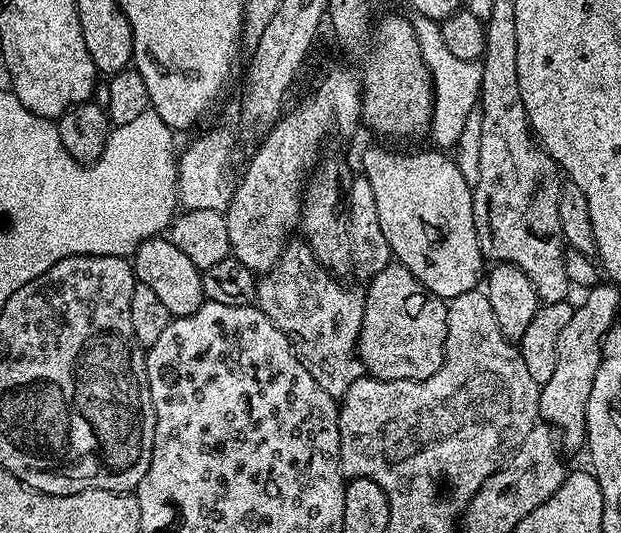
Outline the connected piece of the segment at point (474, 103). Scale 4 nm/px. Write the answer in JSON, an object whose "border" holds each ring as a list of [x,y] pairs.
{"border":[[[415,16],[412,24],[416,39],[420,43],[422,62],[428,67],[430,80],[434,82],[434,111],[430,123],[430,137],[438,144],[435,146],[450,149],[459,141],[468,115],[479,108],[482,96],[482,67],[479,62],[456,59],[456,55],[449,53],[439,22]]]}

